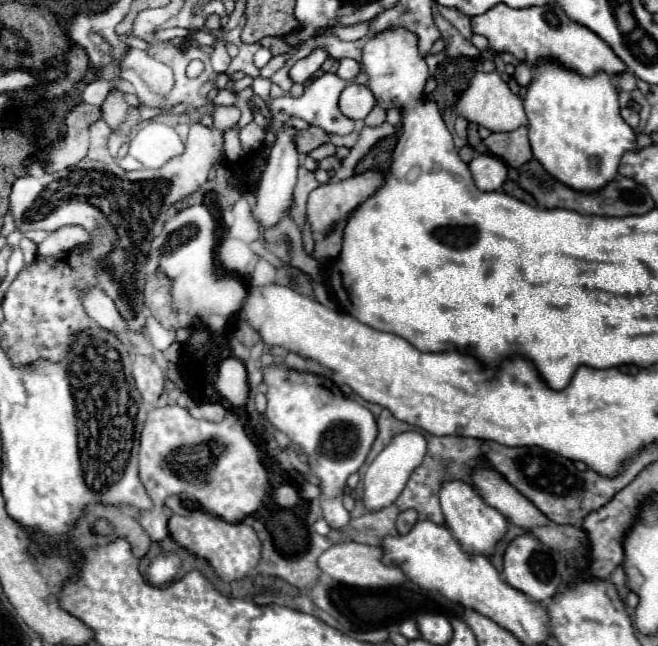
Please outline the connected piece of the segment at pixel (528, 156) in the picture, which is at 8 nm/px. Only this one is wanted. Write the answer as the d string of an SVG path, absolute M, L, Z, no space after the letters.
M522 126L514 132L500 132L500 134L490 134L484 138L484 146L504 160L512 168L520 168L528 160L532 160L532 150L528 142L528 128Z

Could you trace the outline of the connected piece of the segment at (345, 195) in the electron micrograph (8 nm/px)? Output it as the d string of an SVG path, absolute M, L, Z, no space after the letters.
M366 170L336 184L322 184L316 188L308 198L306 210L312 232L328 232L332 224L368 200L382 184L384 174L380 170Z

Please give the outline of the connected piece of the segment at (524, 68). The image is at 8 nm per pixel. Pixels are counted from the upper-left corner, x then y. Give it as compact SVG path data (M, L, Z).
M520 62L520 64L516 66L514 78L516 78L516 82L518 82L520 86L528 86L530 80L532 80L532 66L526 64L526 62Z

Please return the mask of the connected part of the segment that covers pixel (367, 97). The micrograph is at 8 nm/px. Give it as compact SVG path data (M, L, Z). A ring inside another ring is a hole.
M350 82L340 94L340 110L350 120L364 120L374 108L376 100L366 86Z

